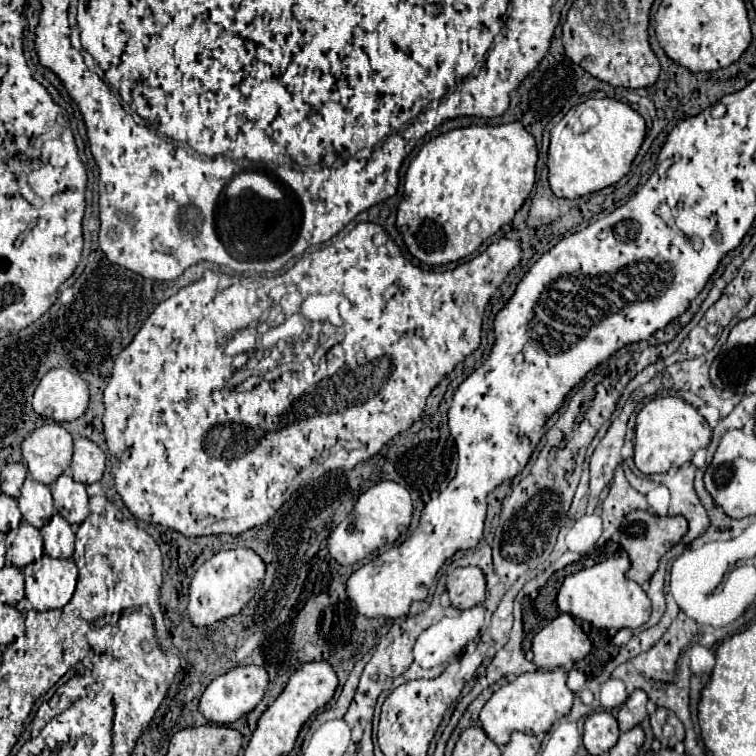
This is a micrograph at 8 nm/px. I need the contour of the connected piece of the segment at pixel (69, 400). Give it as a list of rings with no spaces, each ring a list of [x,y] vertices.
[[[51,369],[33,393],[33,409],[57,423],[79,419],[89,405],[87,383],[69,369]]]

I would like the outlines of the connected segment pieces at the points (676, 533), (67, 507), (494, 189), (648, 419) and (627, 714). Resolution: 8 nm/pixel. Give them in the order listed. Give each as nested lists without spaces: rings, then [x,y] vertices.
[[[633,511],[625,517],[623,525],[621,525],[621,547],[627,551],[629,559],[631,559],[631,569],[627,571],[627,577],[633,579],[635,583],[643,585],[645,581],[651,579],[651,575],[657,569],[659,559],[675,545],[681,541],[681,537],[687,531],[687,519],[681,515],[675,517],[657,517],[651,515],[647,511]]]
[[[63,473],[49,487],[53,493],[55,509],[65,521],[79,525],[89,517],[89,497],[83,483],[77,483],[71,475]]]
[[[521,123],[509,125],[471,125],[447,131],[427,141],[411,161],[405,175],[403,199],[397,207],[397,229],[407,251],[423,265],[437,267],[469,257],[491,235],[507,225],[521,209],[535,185],[537,147],[535,139]]]
[[[657,397],[643,405],[637,413],[635,425],[635,467],[645,473],[665,473],[671,467],[681,467],[685,461],[691,461],[697,449],[707,447],[711,441],[711,429],[707,421],[697,413],[697,409],[681,397]]]
[[[635,689],[629,699],[617,711],[617,723],[621,731],[629,731],[647,717],[647,695],[641,689]]]

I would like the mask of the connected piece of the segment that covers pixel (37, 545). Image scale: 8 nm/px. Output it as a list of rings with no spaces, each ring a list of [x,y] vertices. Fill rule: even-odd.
[[[21,523],[17,529],[15,539],[7,547],[7,559],[15,567],[25,567],[43,555],[43,541],[39,535],[39,529],[35,529],[29,523]]]

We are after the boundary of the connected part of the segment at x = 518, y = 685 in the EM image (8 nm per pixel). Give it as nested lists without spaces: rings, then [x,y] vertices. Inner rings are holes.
[[[539,669],[533,673],[519,675],[515,681],[499,687],[489,697],[489,701],[485,703],[479,715],[481,727],[487,733],[487,737],[495,745],[503,747],[509,741],[511,731],[521,731],[527,735],[547,733],[557,719],[569,713],[571,703],[573,703],[573,691],[565,685],[565,679],[567,675],[561,669],[553,669],[553,671]]]

